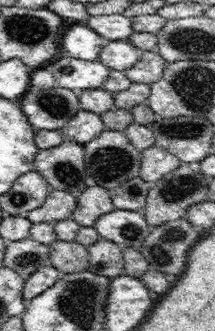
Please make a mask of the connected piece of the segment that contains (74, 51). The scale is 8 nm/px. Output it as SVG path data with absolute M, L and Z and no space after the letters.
M77 22L63 37L65 55L90 61L99 59L103 48L102 36L88 28L85 22Z

